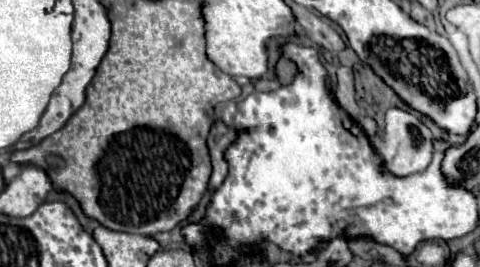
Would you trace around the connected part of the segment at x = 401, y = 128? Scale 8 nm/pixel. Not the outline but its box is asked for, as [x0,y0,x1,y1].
[369,109,433,177]

